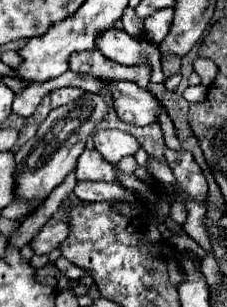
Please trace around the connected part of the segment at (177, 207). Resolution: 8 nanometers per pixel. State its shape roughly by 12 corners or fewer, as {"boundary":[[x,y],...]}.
{"boundary":[[173,202],[171,220],[183,224],[187,220],[185,202]]}

